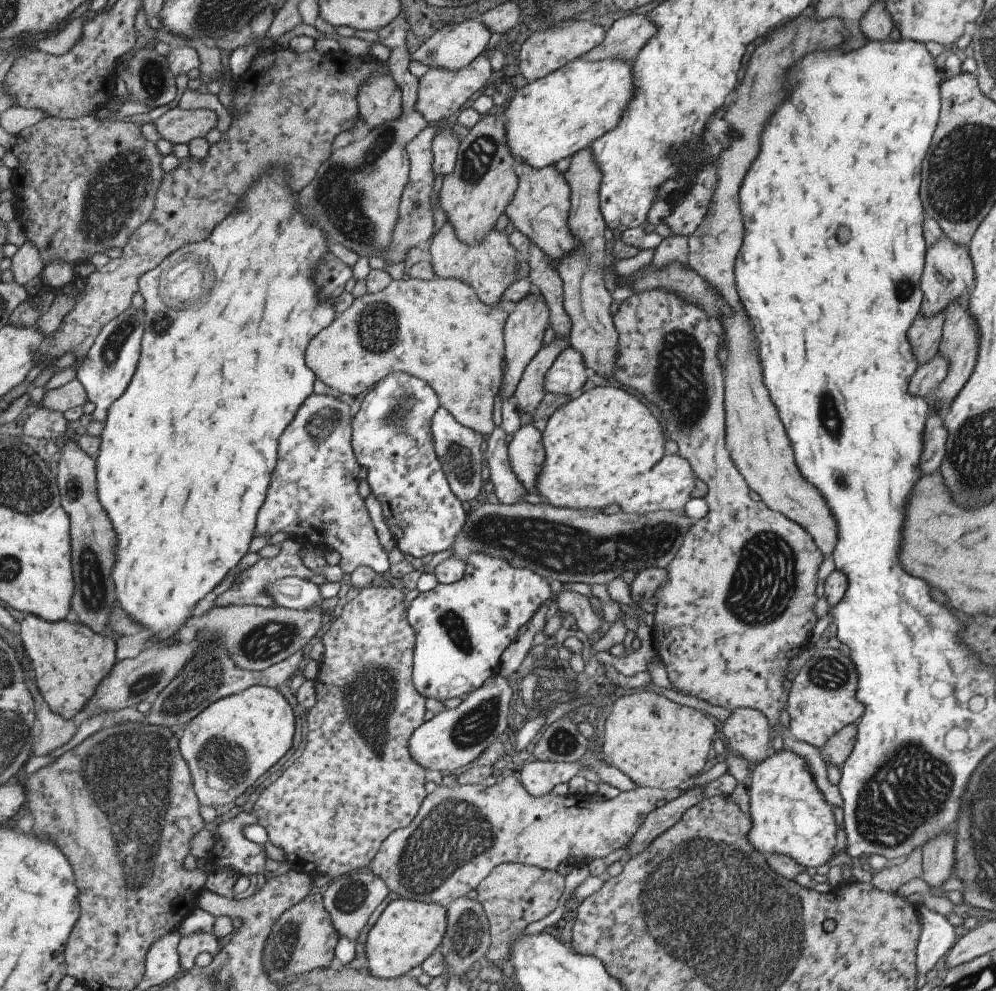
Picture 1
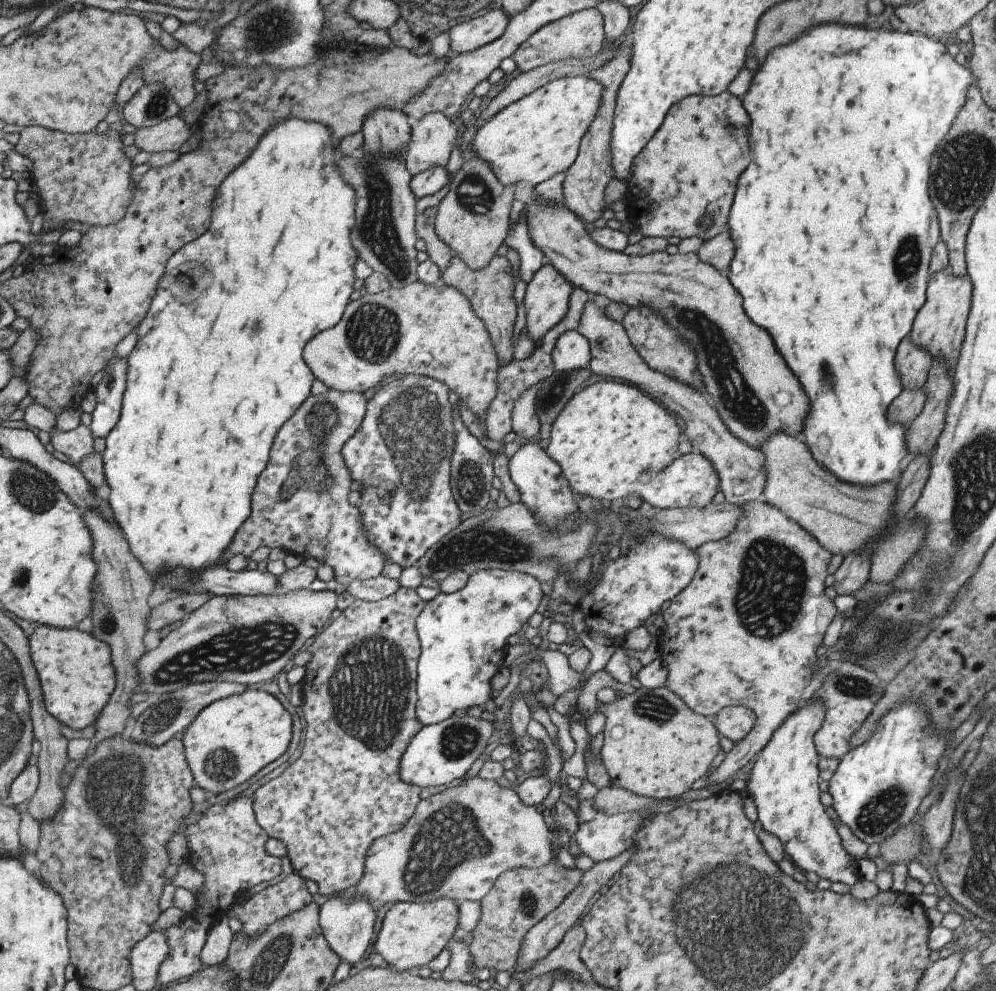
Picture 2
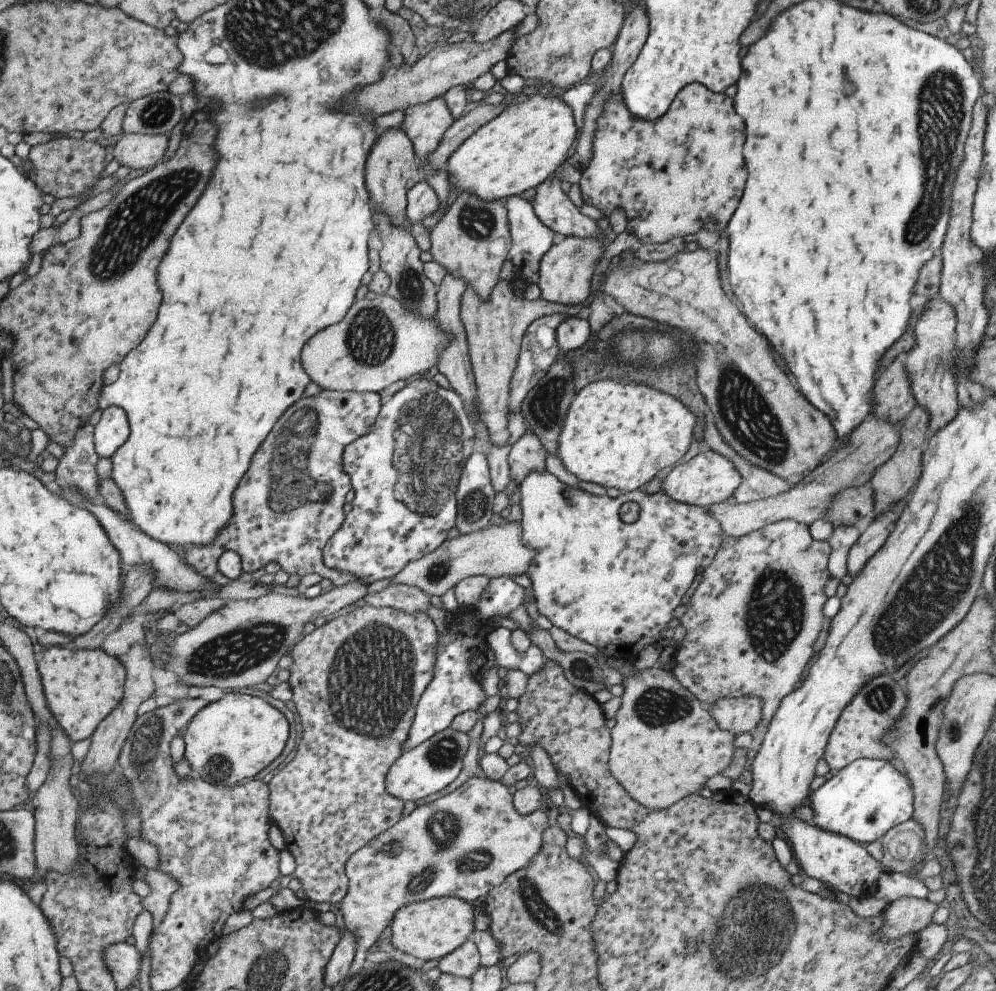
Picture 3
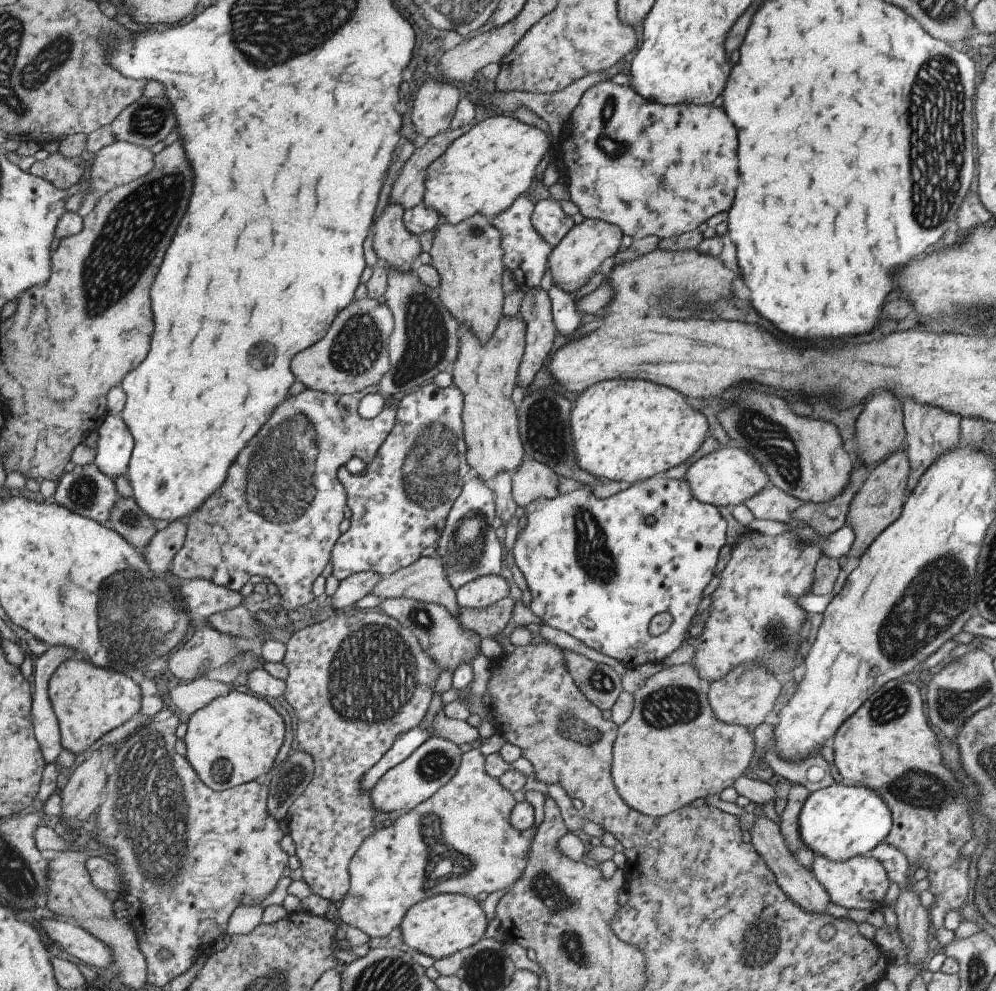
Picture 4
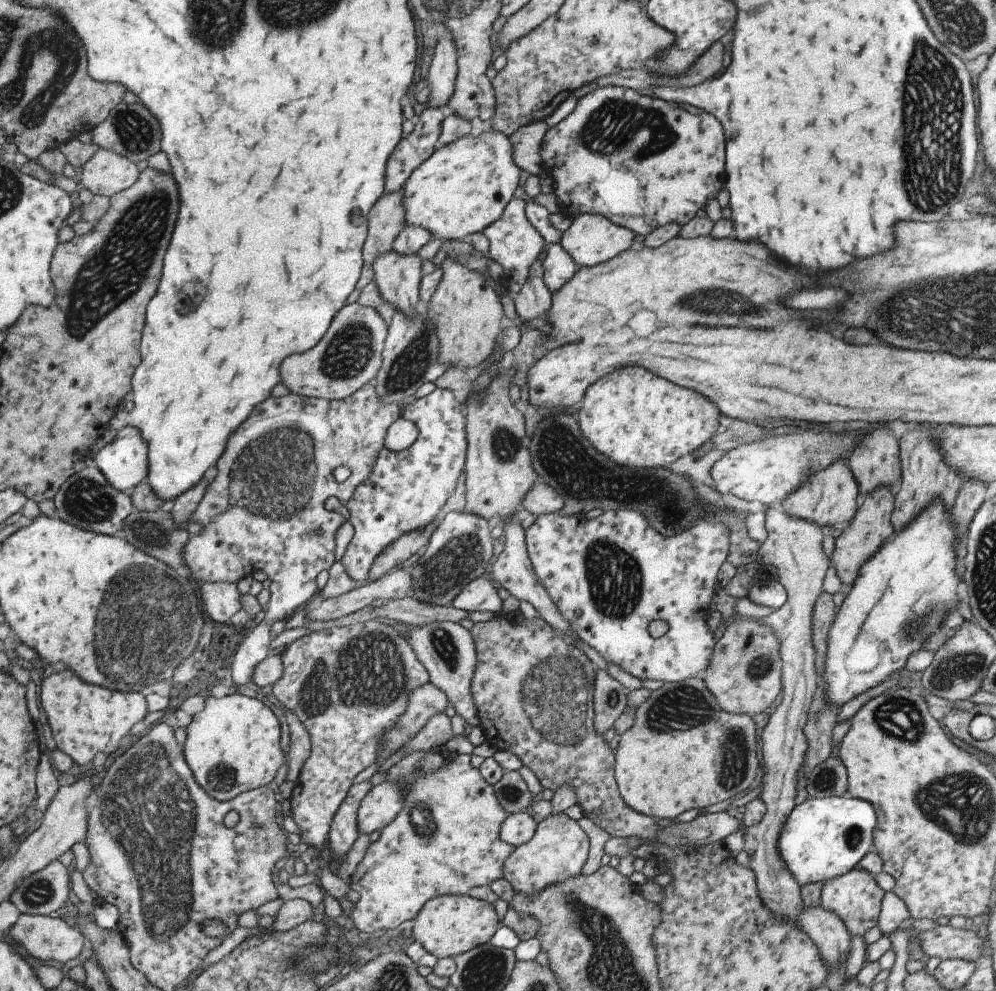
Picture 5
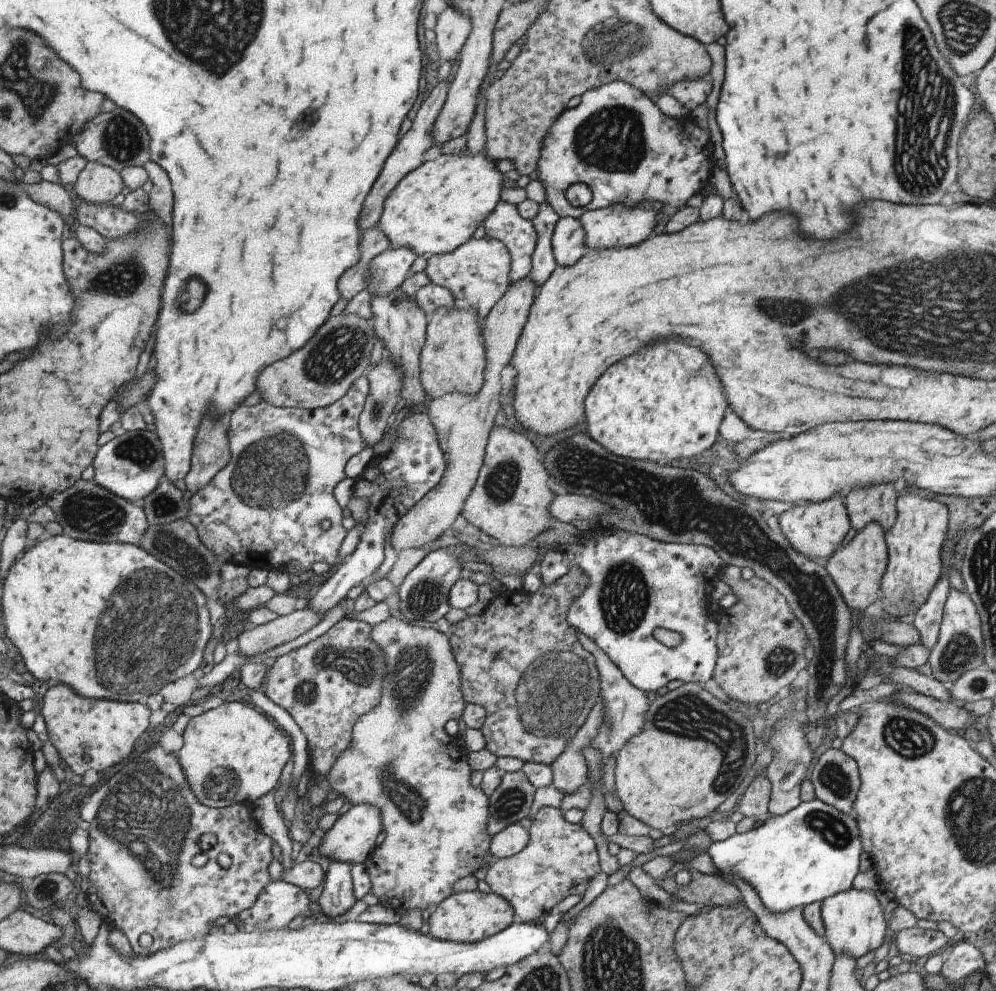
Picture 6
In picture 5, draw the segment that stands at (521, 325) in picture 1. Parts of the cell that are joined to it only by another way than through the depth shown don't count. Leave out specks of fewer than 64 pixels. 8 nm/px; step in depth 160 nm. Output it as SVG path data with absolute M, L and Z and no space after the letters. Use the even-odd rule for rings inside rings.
M583 213L572 218L570 225L561 232L558 242L562 249L573 259L573 262L576 262L577 268L579 268L605 262L619 254L622 250L635 246L633 244L634 236L633 231L616 225L608 218L598 214Z

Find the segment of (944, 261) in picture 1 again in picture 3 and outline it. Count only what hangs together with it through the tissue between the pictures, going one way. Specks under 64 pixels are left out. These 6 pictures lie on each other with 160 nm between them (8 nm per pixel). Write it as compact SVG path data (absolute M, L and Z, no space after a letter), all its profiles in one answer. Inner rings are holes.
M938 296L927 301L927 308L919 316L913 330L915 343L905 358L899 358L910 386L915 406L923 407L928 413L928 428L933 434L951 422L960 408L956 397L955 374L953 374L954 342L952 332L956 325L953 307Z

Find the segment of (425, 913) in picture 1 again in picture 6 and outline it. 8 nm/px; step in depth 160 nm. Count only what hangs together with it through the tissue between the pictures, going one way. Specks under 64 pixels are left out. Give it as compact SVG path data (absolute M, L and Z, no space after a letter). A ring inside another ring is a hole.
M457 891L447 895L441 902L430 909L428 919L431 937L456 943L474 943L498 933L514 922L511 905L493 891L483 893L475 891Z

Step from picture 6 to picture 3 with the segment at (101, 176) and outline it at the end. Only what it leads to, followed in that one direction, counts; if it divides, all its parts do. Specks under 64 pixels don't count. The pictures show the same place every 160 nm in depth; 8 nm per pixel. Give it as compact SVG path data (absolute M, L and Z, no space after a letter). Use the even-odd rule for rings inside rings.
M124 133L114 146L113 159L118 161L120 166L127 166L130 170L150 169L161 160L167 141L165 135Z

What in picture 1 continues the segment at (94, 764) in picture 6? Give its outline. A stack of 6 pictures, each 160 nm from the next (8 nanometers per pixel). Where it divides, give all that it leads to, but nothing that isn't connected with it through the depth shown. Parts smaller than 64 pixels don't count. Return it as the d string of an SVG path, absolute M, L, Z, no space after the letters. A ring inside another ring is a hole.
M24 615L18 624L19 638L32 662L40 693L54 713L66 719L79 720L100 684L117 664L115 640L101 636L79 622L49 622L37 615Z

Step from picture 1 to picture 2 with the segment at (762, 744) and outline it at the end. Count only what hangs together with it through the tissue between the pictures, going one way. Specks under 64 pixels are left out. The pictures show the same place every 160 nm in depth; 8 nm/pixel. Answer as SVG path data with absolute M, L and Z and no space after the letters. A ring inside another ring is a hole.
M741 705L721 707L714 715L713 723L718 734L729 738L731 742L740 741L751 734L756 717L751 709Z

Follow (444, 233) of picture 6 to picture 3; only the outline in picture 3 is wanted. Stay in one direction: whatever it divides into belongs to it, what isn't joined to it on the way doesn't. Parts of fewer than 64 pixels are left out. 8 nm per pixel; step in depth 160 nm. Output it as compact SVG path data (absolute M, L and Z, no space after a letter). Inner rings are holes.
M530 96L509 104L495 118L480 126L459 146L456 146L446 160L446 172L452 195L469 193L484 201L501 201L521 194L541 184L557 166L565 161L565 154L575 138L575 124L571 110L557 100L559 96Z

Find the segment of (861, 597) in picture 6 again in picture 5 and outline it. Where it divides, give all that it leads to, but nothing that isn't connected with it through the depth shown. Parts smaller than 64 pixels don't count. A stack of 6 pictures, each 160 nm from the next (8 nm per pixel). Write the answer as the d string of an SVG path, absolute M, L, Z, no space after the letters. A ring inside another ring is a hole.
M881 487L863 495L859 507L850 523L834 540L834 548L830 557L830 566L843 584L853 584L858 570L874 555L878 547L891 538L892 529L890 518L894 494L888 487Z

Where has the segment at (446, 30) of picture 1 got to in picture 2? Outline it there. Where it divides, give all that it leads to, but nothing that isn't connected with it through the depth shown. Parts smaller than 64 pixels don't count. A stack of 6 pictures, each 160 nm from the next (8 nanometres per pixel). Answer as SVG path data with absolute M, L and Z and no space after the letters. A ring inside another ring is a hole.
M497 7L468 22L458 22L447 31L450 38L449 50L458 55L493 42L503 34L510 18L503 9Z

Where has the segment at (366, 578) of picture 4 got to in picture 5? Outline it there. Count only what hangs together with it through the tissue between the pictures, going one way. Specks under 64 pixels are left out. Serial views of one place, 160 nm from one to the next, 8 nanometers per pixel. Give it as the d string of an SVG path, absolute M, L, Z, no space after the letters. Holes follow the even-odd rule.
M436 518L428 522L424 529L415 529L402 534L395 541L388 544L376 557L370 566L368 580L375 580L395 569L409 556L413 556L421 546L426 546L430 534L437 528L439 520Z

